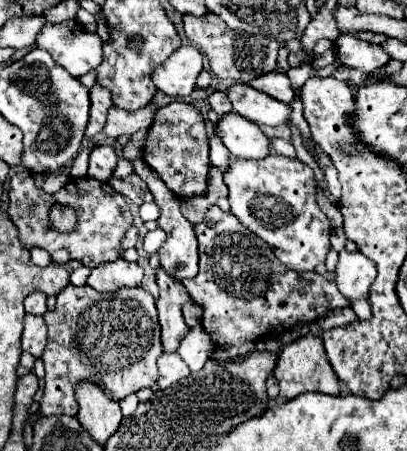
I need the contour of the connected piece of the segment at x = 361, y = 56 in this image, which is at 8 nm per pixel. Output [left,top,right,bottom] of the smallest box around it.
[334,33,390,73]

